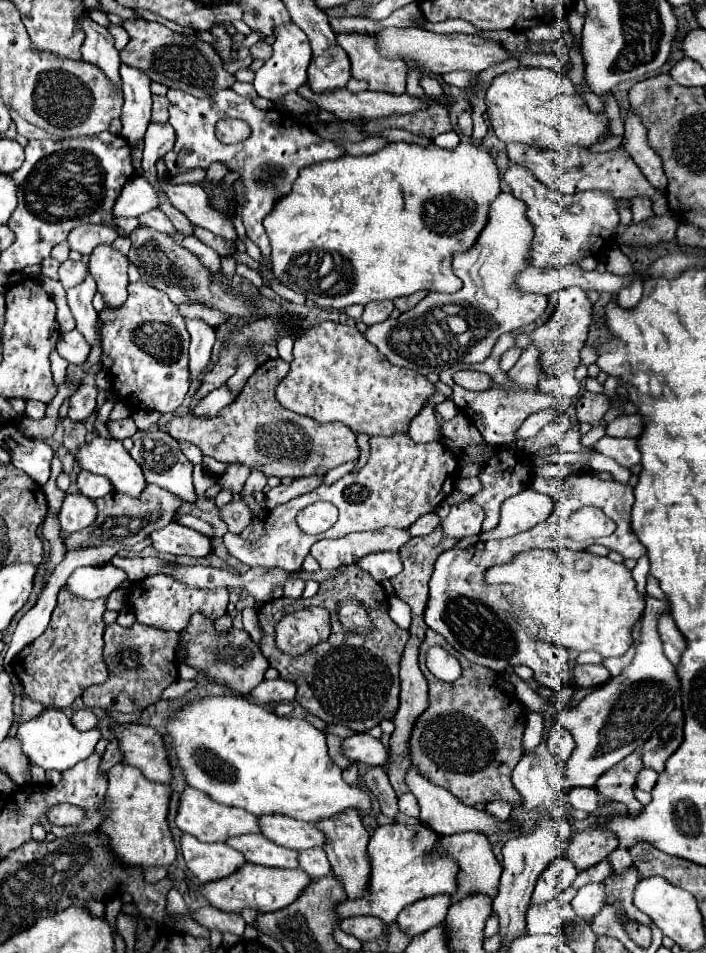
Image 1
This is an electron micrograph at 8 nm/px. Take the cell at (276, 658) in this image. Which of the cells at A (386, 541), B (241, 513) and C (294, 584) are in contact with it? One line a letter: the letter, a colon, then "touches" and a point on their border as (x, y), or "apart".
A: touches (347, 564)
B: apart
C: touches (292, 597)

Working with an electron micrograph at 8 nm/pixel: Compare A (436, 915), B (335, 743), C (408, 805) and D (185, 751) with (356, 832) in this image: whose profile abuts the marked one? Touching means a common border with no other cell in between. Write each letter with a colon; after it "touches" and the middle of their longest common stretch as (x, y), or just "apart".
A: apart
B: apart
C: apart
D: touches (339, 813)

